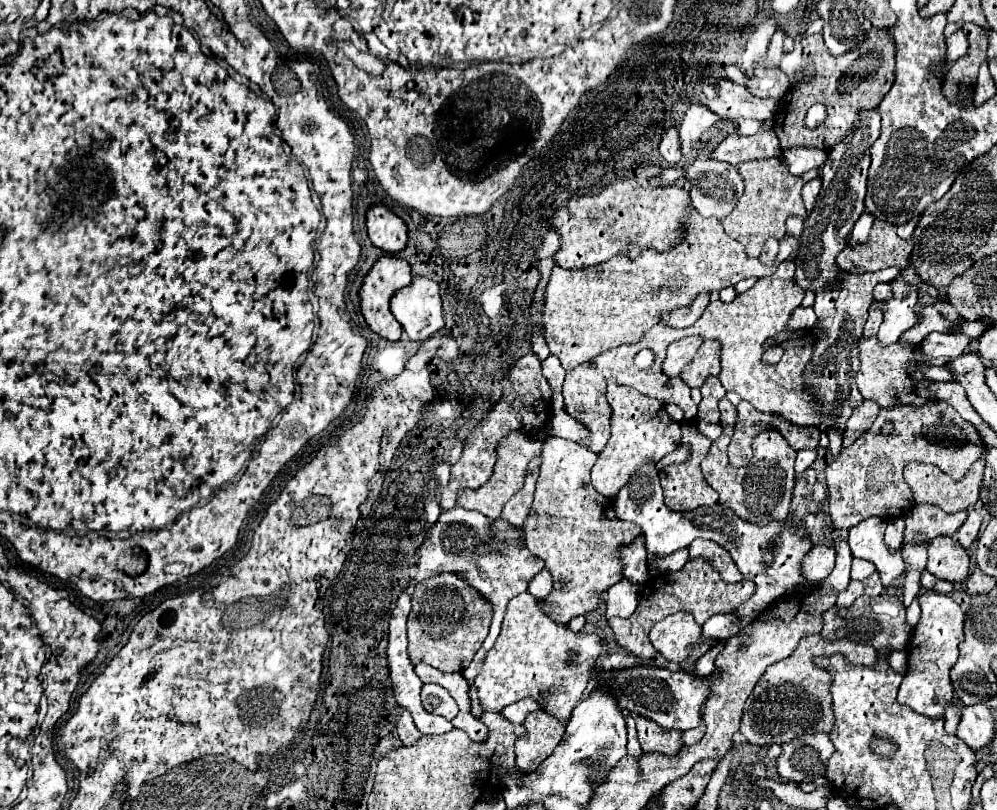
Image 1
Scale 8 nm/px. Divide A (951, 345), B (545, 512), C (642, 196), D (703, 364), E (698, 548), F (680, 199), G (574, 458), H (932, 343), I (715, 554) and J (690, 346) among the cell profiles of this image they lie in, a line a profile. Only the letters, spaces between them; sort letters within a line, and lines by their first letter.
A H
B G
C F
D
E I
J

